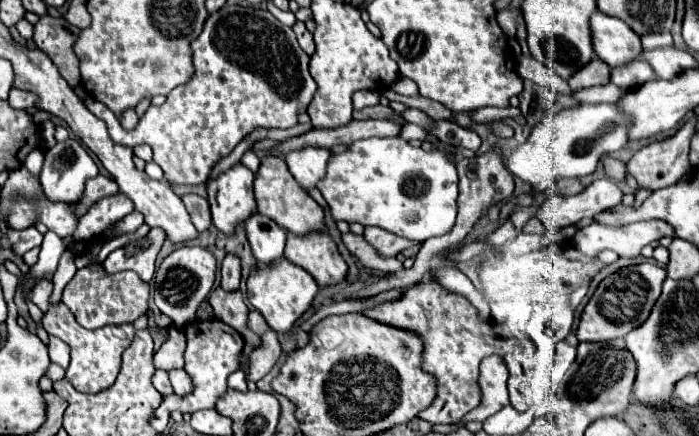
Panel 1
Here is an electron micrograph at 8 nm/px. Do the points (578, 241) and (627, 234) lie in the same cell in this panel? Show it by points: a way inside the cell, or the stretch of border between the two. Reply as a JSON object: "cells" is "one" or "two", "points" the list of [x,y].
{"cells":"one","points":[[606,242]]}

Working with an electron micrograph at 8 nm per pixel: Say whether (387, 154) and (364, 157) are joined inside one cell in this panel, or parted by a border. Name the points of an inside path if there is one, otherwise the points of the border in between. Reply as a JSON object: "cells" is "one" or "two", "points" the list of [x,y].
{"cells":"one","points":[[376,156]]}

